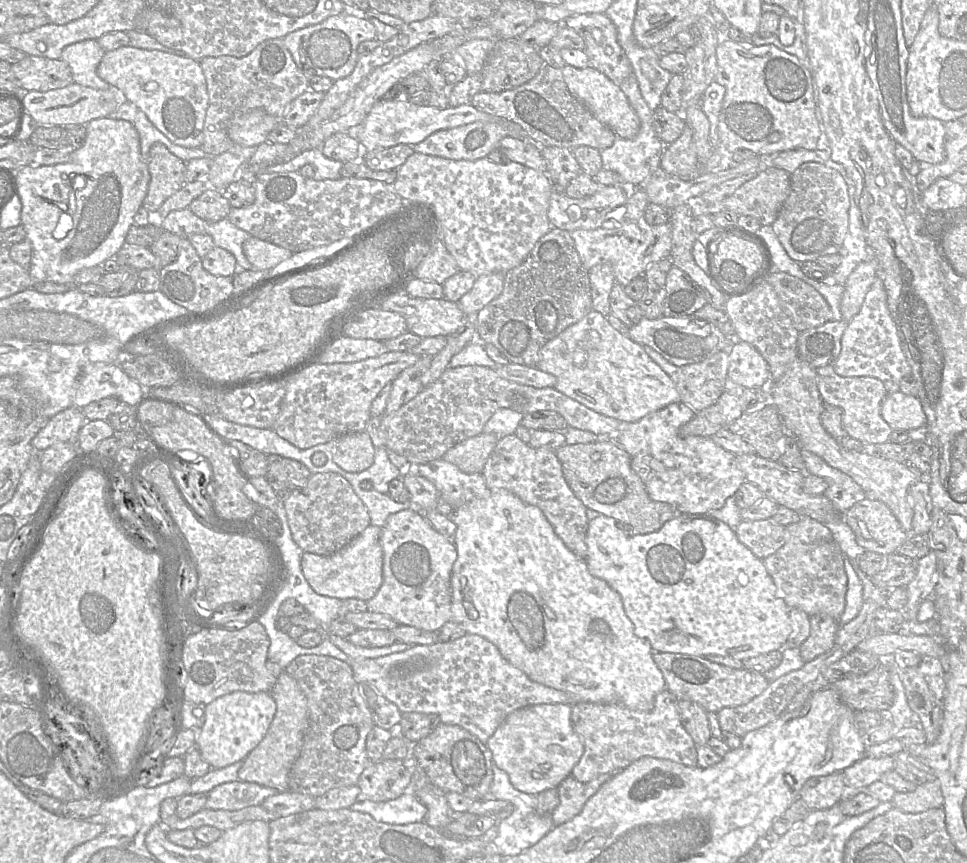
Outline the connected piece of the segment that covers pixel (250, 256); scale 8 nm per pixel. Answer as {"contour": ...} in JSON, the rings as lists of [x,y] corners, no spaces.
{"contour":[[[256,237],[243,243],[243,252],[255,270],[271,269],[293,254],[286,248]]]}

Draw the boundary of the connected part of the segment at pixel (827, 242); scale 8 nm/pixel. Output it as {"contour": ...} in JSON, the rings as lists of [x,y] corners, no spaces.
{"contour":[[[807,162],[790,174],[790,190],[772,229],[788,256],[798,262],[838,254],[849,222],[847,186],[841,175],[823,164]]]}

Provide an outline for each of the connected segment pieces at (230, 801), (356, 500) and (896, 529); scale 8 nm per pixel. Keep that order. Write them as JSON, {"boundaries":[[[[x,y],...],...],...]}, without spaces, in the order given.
{"boundaries":[[[[239,780],[214,787],[207,793],[205,808],[212,810],[240,810],[262,802],[279,791],[256,783]]],[[[334,472],[312,474],[307,484],[283,501],[294,542],[304,551],[329,556],[370,525],[368,510],[351,484]]],[[[865,498],[857,502],[843,520],[866,551],[889,556],[897,553],[909,538],[889,507],[878,500]]]]}

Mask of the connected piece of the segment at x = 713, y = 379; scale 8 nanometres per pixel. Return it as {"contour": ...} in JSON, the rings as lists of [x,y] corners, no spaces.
{"contour":[[[643,346],[649,357],[669,375],[680,395],[681,402],[689,405],[696,413],[713,405],[721,394],[728,389],[729,352],[722,350],[707,359],[693,364],[677,366],[667,361],[661,354],[649,346]]]}

